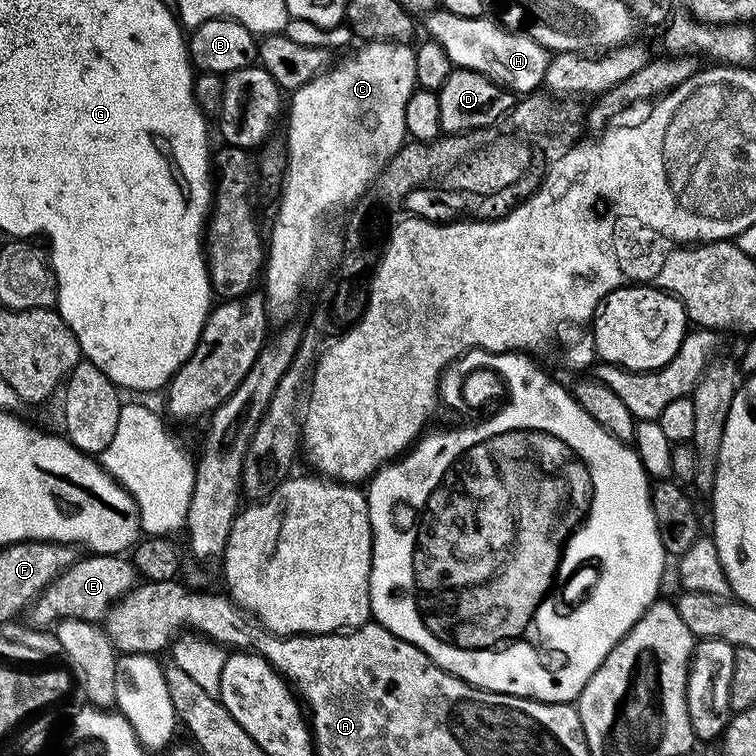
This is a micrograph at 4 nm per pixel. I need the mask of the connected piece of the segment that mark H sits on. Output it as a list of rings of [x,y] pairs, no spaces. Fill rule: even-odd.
[[[433,10],[427,13],[425,20],[428,21],[422,24],[423,31],[425,28],[428,31],[425,33],[434,42],[438,42],[442,50],[446,50],[453,66],[474,70],[516,94],[532,93],[543,85],[550,53],[547,48],[534,42],[534,38],[512,32],[484,16],[458,18],[458,14]]]

